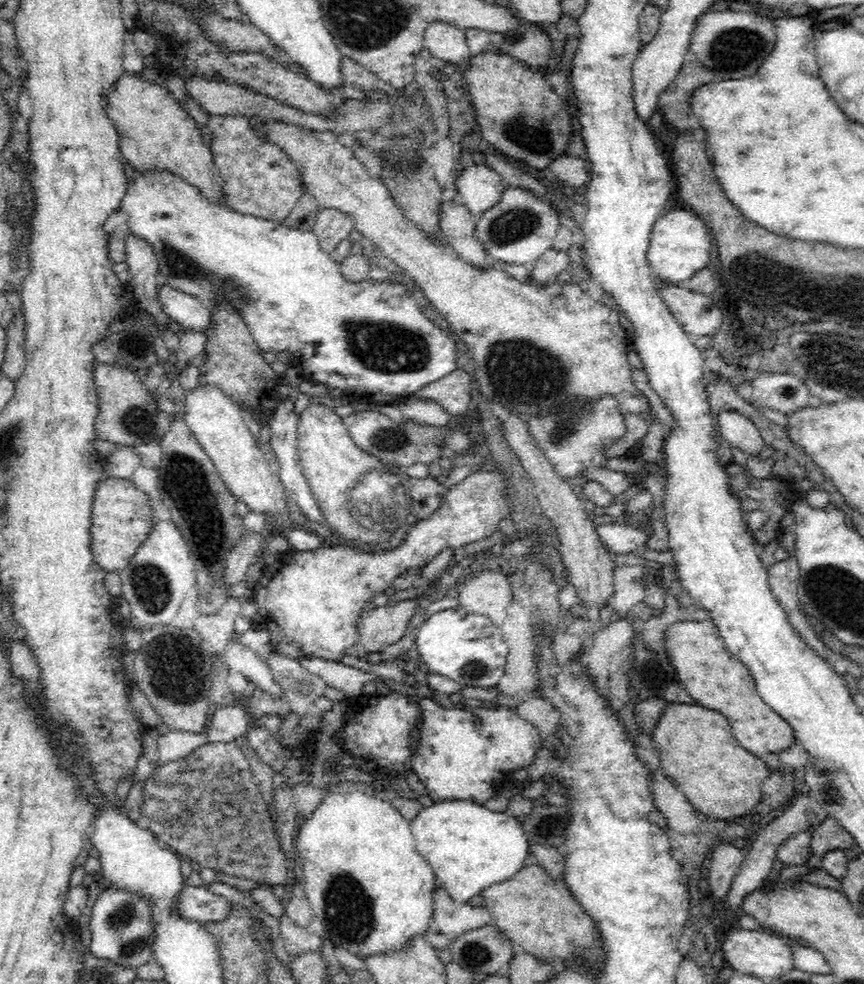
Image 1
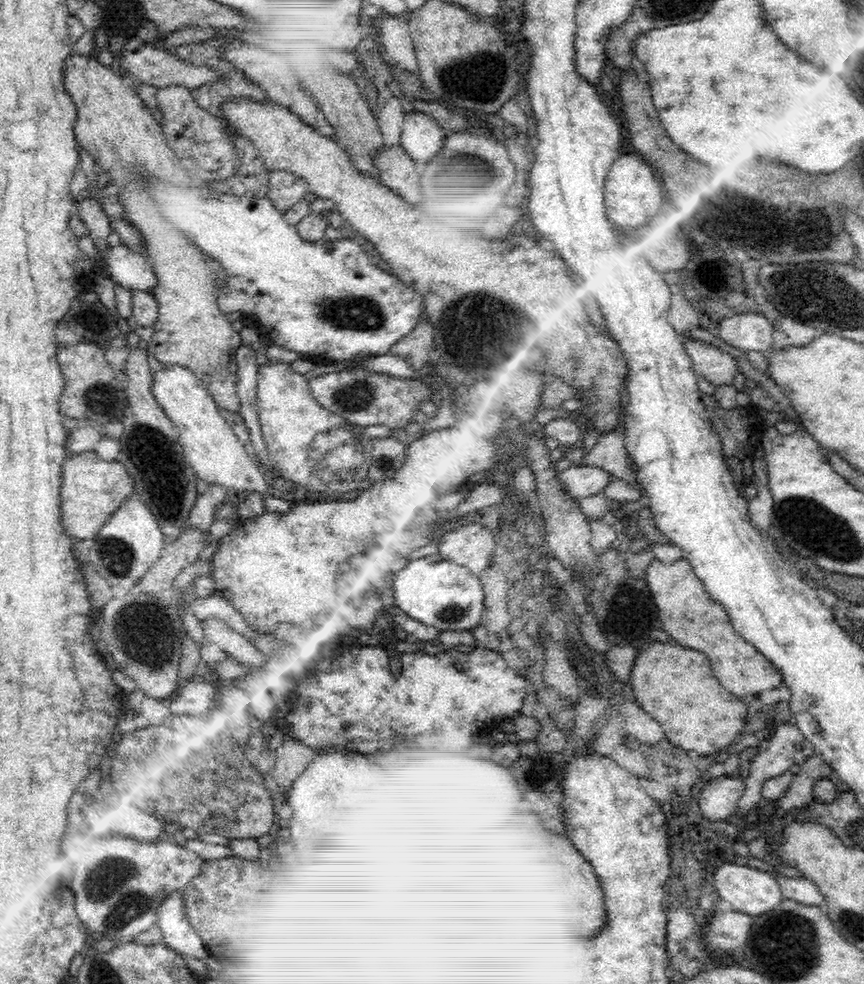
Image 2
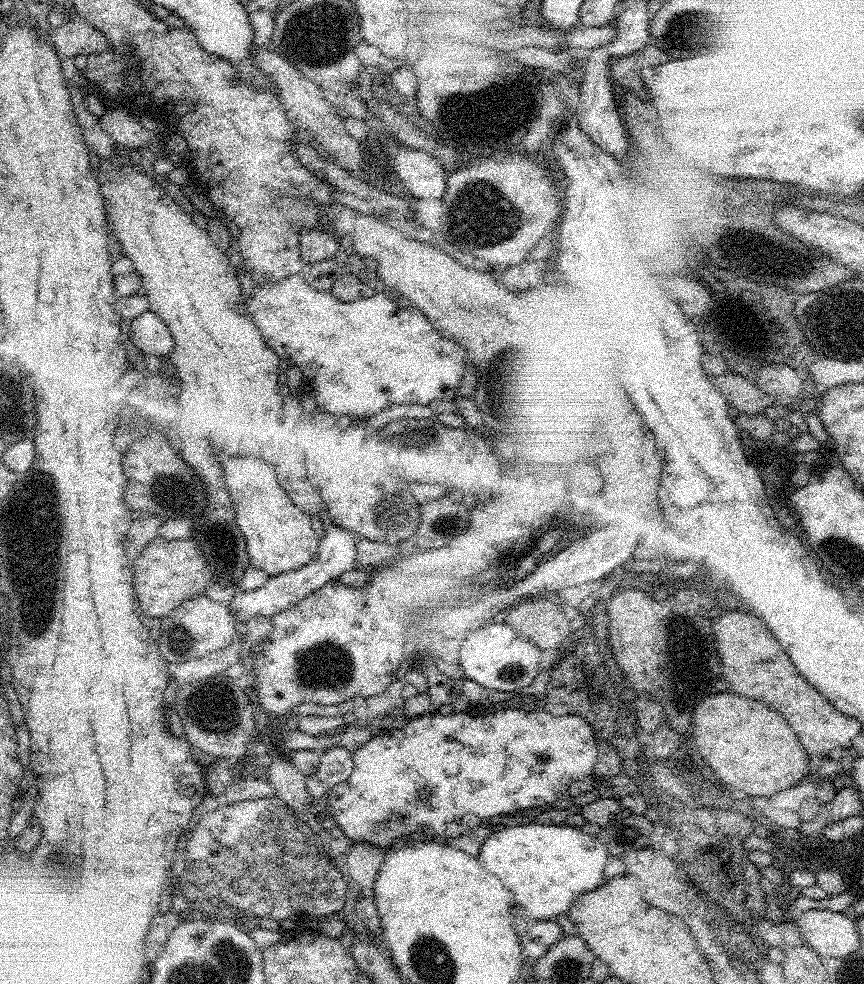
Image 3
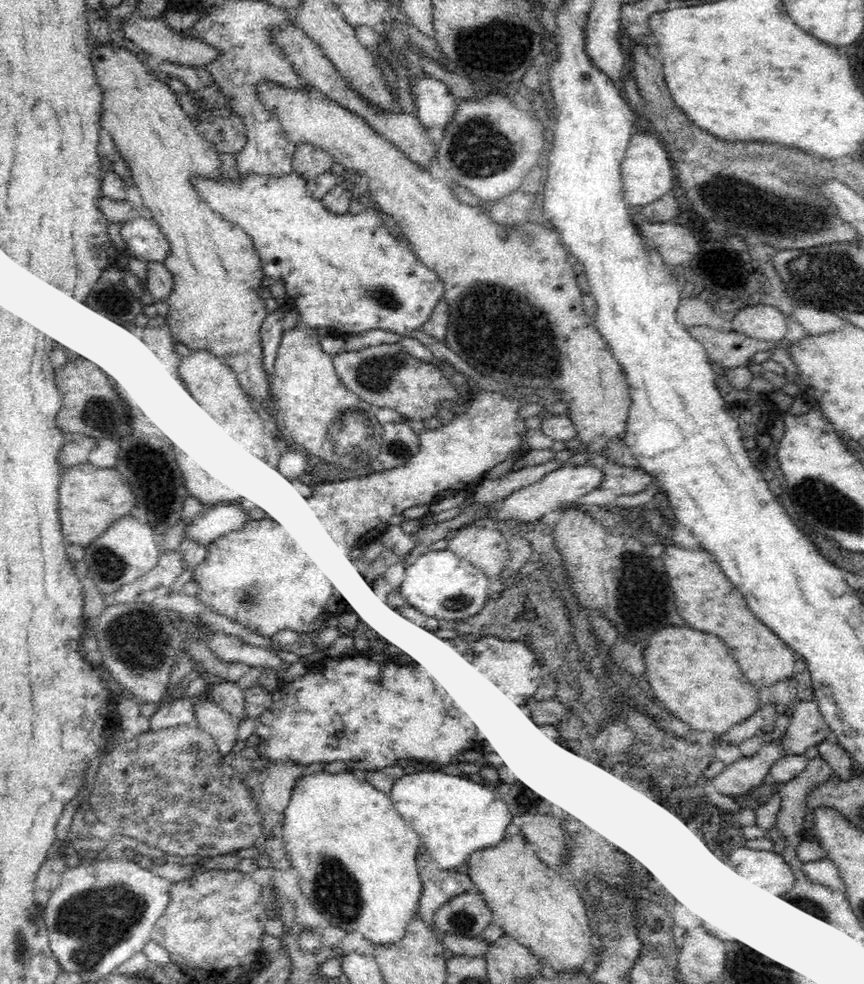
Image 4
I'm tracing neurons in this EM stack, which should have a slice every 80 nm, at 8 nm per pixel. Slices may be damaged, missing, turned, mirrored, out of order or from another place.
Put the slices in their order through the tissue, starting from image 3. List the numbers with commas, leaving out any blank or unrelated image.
3, 4, 2, 1

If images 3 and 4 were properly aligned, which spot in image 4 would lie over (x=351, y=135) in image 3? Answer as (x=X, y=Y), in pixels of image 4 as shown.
(x=360, y=46)

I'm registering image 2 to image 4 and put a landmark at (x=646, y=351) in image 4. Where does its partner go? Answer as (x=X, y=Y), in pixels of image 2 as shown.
(x=643, y=354)

